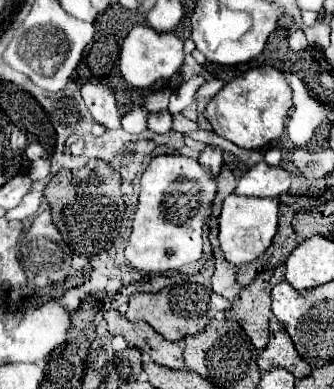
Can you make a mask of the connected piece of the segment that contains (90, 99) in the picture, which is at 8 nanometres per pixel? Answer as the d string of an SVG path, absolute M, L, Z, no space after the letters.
M88 82L82 86L82 98L92 118L106 128L120 128L120 112L114 90L104 82Z

